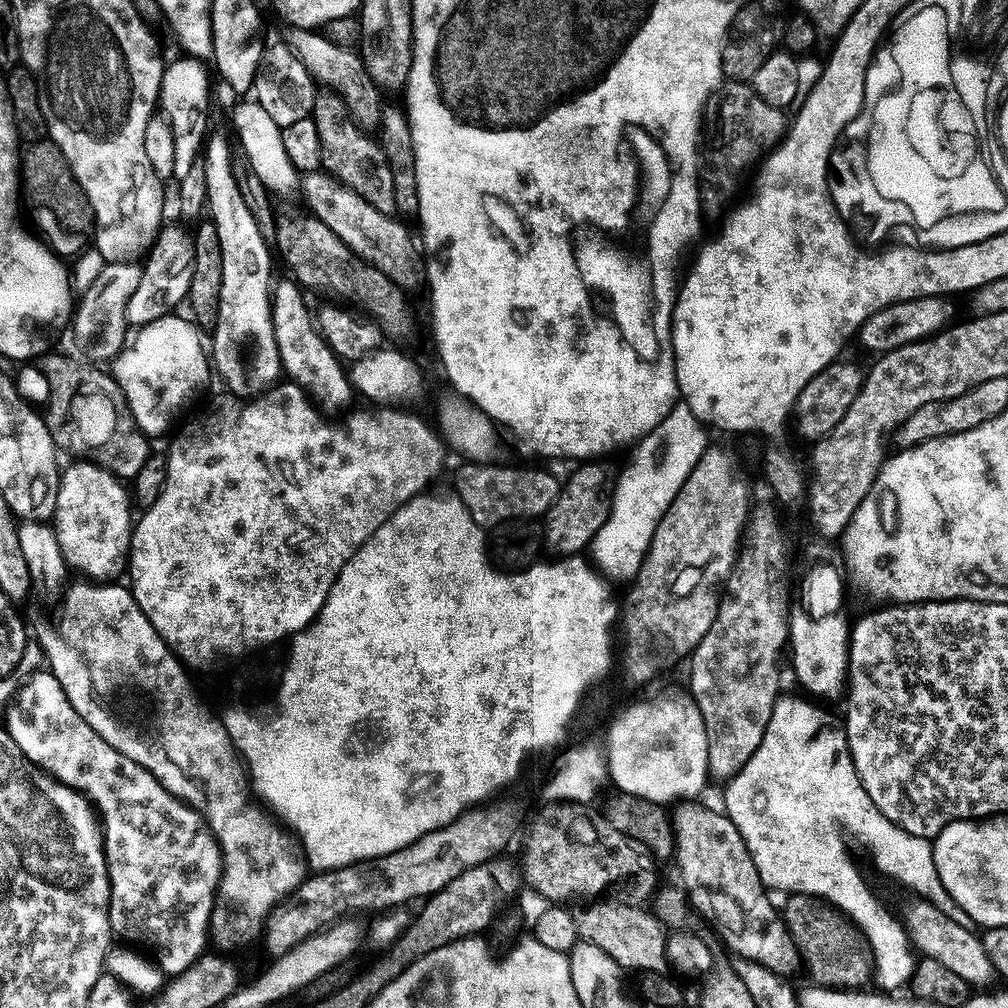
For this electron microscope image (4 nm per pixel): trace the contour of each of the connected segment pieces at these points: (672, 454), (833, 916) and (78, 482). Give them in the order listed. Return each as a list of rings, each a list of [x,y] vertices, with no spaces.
[[[677,402],[631,449],[632,457],[628,465],[620,472],[616,480],[616,489],[610,492],[610,507],[606,522],[659,522],[662,514],[666,514],[668,507],[675,502],[678,490],[686,482],[690,470],[698,466],[698,458],[710,446],[706,433],[706,426],[690,410],[690,406]]]
[[[792,894],[782,904],[784,924],[788,933],[796,940],[803,961],[808,964],[819,983],[841,990],[860,990],[867,980],[874,976],[872,948],[863,932],[843,912],[827,902],[805,896]]]
[[[72,462],[60,474],[58,498],[56,499],[56,514],[54,517],[54,531],[56,541],[62,552],[62,558],[67,562],[73,573],[81,572],[80,576],[92,582],[112,582],[120,571],[125,571],[128,563],[134,515],[128,509],[130,492],[123,488],[114,477],[108,473],[107,467],[95,462]]]

